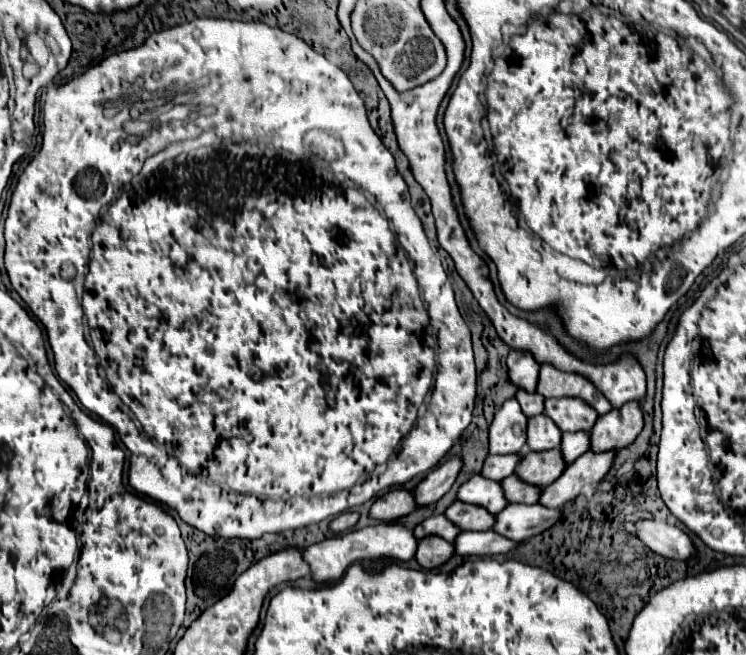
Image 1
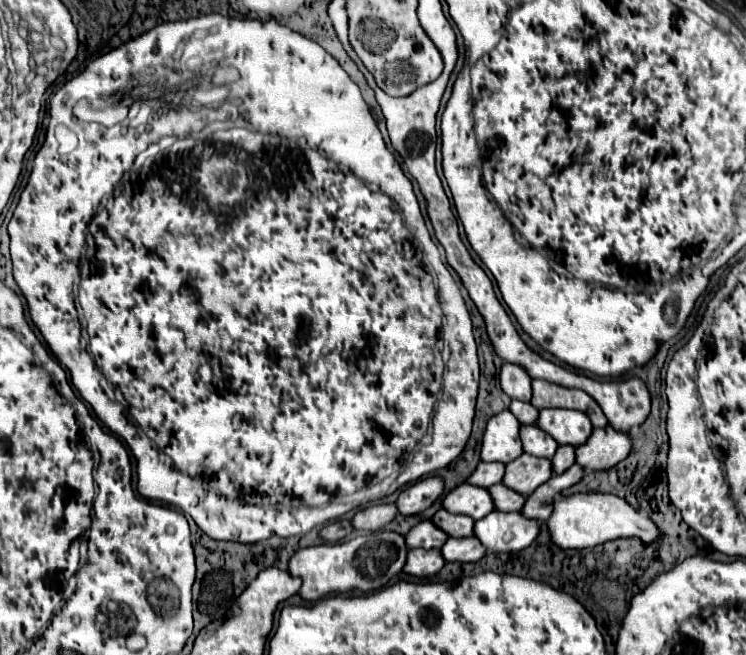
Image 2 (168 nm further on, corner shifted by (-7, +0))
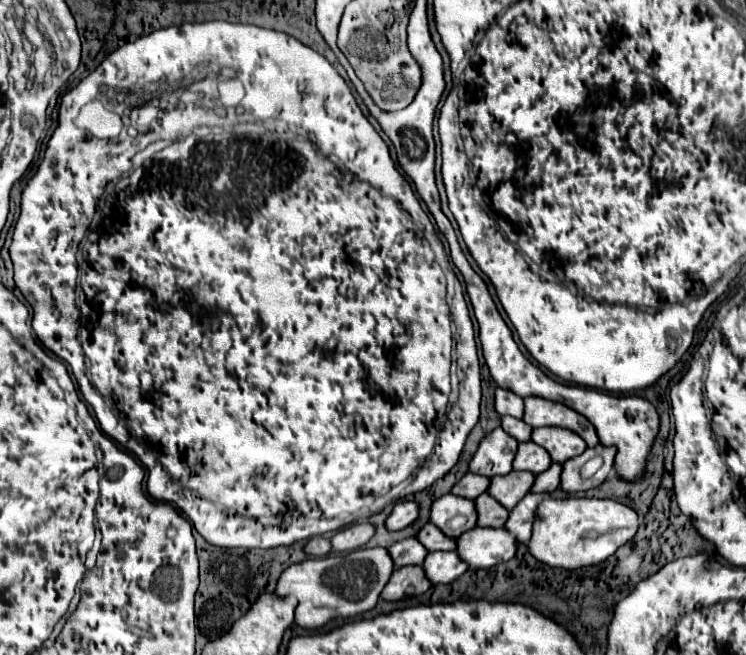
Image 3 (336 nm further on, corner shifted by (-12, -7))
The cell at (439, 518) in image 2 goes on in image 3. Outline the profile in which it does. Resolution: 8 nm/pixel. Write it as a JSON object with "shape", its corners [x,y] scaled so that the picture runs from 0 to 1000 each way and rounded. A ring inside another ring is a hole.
{"shape":[[[571,798],[560,814],[558,823],[574,838],[574,841],[609,841],[611,838],[611,823],[598,820],[584,802]]]}

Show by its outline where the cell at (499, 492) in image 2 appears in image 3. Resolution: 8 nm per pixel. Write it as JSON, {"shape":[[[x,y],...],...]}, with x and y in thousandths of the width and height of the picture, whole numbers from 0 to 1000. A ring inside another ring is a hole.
{"shape":[[[646,753],[635,762],[638,780],[641,780],[641,805],[676,805],[681,792],[681,780],[673,777],[665,762],[654,759],[654,753]]]}

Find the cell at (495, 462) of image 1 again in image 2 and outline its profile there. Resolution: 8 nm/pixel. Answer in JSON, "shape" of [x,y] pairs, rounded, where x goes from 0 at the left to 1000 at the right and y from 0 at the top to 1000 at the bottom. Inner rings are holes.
{"shape":[[[642,705],[642,711],[637,715],[637,721],[629,727],[629,739],[637,742],[647,742],[647,745],[658,745],[661,739],[674,733],[674,711],[669,705]]]}

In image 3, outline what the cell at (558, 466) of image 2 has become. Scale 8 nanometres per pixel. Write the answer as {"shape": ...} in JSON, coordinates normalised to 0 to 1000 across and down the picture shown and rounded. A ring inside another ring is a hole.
{"shape":[[[740,707],[729,722],[718,725],[710,753],[740,753],[748,747],[748,740],[751,740],[751,710]]]}

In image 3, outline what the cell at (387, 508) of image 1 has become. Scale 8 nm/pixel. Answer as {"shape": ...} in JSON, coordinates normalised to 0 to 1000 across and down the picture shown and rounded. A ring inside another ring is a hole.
{"shape":[[[477,798],[448,814],[442,820],[442,832],[445,832],[445,841],[450,844],[466,844],[485,835],[499,817],[501,817],[501,805],[496,798]]]}

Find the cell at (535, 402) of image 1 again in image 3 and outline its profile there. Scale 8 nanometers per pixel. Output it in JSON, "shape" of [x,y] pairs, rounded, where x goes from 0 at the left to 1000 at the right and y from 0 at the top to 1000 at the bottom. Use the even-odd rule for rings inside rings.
{"shape":[[[673,637],[673,649],[670,649],[681,664],[686,664],[694,676],[700,673],[708,673],[710,670],[710,661],[713,661],[713,652],[702,649],[702,643],[697,640],[689,640],[689,637]]]}

